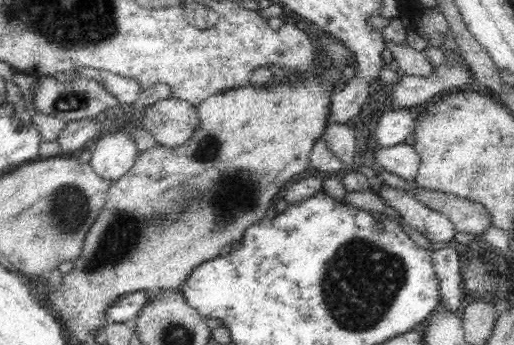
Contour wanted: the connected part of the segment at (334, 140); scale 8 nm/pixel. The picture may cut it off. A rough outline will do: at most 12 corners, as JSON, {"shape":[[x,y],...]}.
{"shape":[[328,124],[322,138],[329,151],[347,166],[358,155],[354,131]]}

